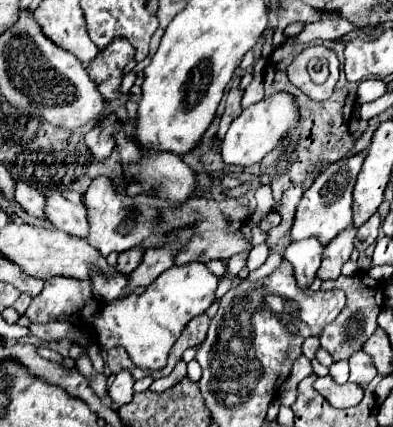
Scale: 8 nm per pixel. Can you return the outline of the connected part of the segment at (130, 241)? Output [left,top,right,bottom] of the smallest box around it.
[84,177,172,257]

